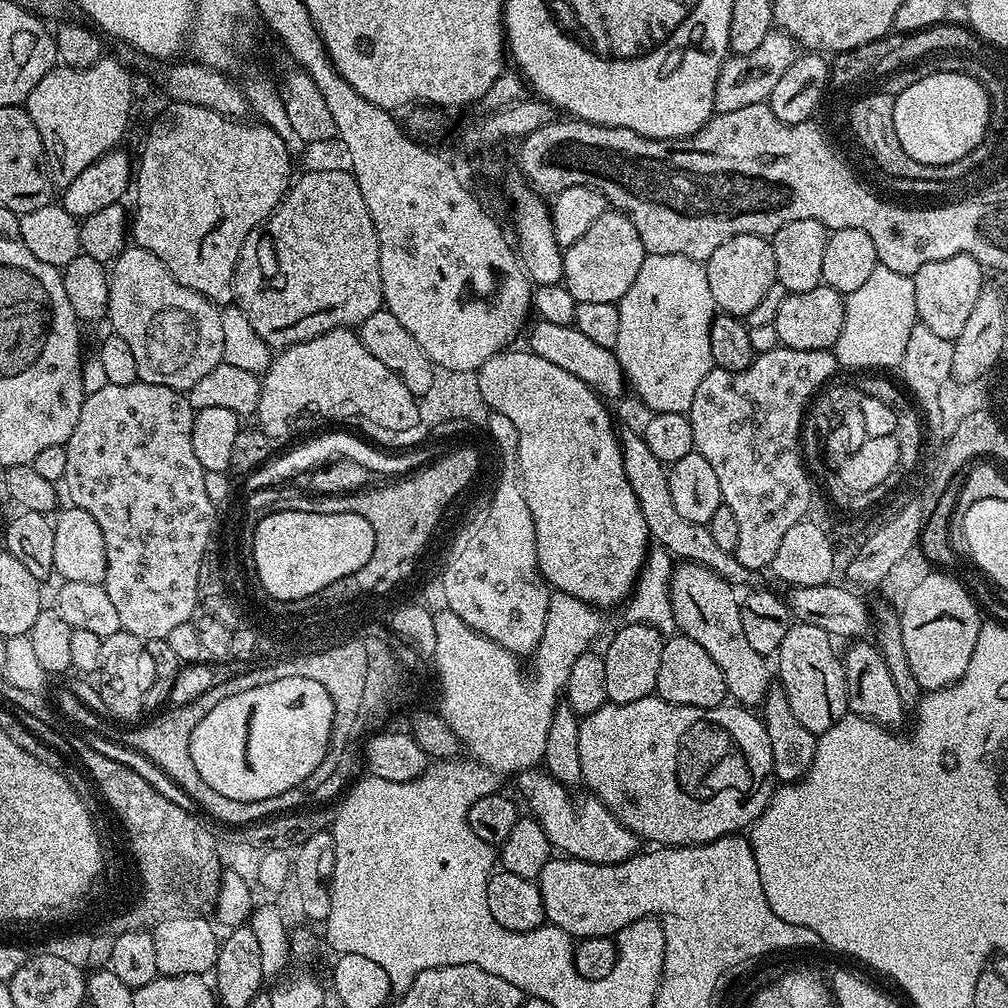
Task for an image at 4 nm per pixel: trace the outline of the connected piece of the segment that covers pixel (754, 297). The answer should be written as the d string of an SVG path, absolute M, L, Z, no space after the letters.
M735 236L730 242L722 242L714 254L704 264L706 282L710 282L710 294L714 294L714 302L721 313L729 316L748 318L748 315L768 296L768 291L776 284L776 267L774 266L774 250L771 243L762 236Z

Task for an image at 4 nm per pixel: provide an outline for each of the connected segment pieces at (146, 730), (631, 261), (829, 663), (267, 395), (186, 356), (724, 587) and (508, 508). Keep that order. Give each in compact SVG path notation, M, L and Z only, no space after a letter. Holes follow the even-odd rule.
M180 702L172 706L169 712L163 712L159 713L161 716L157 720L152 720L149 724L141 723L136 726L141 728L136 728L133 732L122 733L121 742L126 747L141 752L146 759L152 760L154 767L161 768L201 808L199 811L205 817L213 816L220 824L241 824L241 826L262 820L264 816L262 811L268 808L265 801L238 802L234 798L226 798L226 794L218 794L218 790L212 790L210 786L206 786L206 782L202 782L202 774L198 774L190 754L190 738L194 726L198 726L200 721L200 710L182 710L182 702Z
M609 210L578 238L569 248L563 249L563 285L570 290L577 304L582 302L610 302L616 304L630 290L630 282L638 278L638 266L646 255L642 238L634 230L634 222L623 212Z
M794 622L790 630L786 630L786 638L782 638L782 646L778 653L778 684L784 689L790 702L790 710L794 710L794 718L806 726L806 730L817 734L830 730L839 720L849 715L848 687L844 673L843 659L836 656L833 637L818 626Z
M335 328L326 334L318 334L318 338L298 342L273 355L272 363L262 374L254 420L266 434L277 438L300 436L311 428L323 429L325 426L336 426L332 424L345 424L348 427L345 429L355 430L369 441L377 440L372 441L377 445L398 446L401 439L418 426L419 406L417 397L406 390L406 382L402 382L394 370L386 370L386 366L382 366L382 362L378 362L378 358L366 350L352 328Z
M125 247L110 265L108 289L107 323L112 323L111 331L129 344L143 383L187 390L205 374L210 374L214 366L224 363L221 309L202 294L182 286L182 282L178 282L174 274L170 274L170 270L166 270L166 266L162 266L162 262L150 254L150 250Z
M680 562L673 567L670 578L670 602L674 622L683 635L689 636L722 670L728 696L740 706L760 706L764 696L774 684L774 672L768 669L769 661L750 646L742 634L741 597L726 578L706 565ZM756 704L756 705L752 705Z
M489 411L486 430L492 435L492 440L500 451L500 481L496 484L496 493L493 494L492 501L488 505L484 504L482 508L488 520L480 524L482 528L476 534L472 534L474 536L472 542L466 546L464 554L456 560L455 564L443 565L442 579L446 590L446 602L450 611L458 614L458 618L462 618L462 622L466 622L470 630L498 642L498 646L510 650L518 658L528 658L535 653L546 630L550 588L538 566L534 518L530 514L530 506L526 506L526 498L520 489L518 479L520 464L516 461L518 430L514 430L514 422L510 422L506 414L498 414L494 411Z

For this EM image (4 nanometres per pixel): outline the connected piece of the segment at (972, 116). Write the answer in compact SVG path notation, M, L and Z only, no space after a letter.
M963 78L923 79L902 90L894 106L894 134L910 158L927 164L956 162L956 156L980 140L982 93Z

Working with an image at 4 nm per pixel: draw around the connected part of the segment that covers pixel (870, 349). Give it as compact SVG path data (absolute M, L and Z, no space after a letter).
M878 266L859 290L847 293L844 301L842 334L835 346L836 363L844 368L864 370L894 369L903 362L911 328L918 323L914 302L914 282L898 270Z

